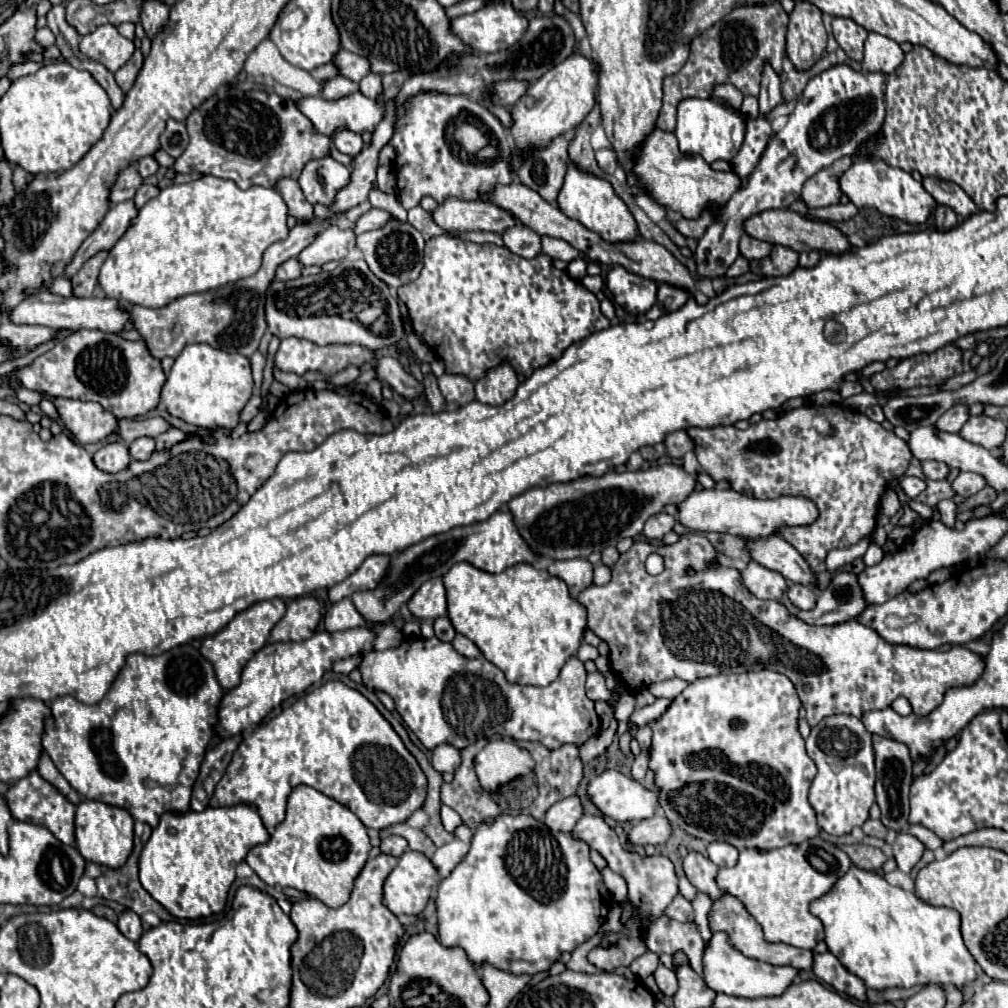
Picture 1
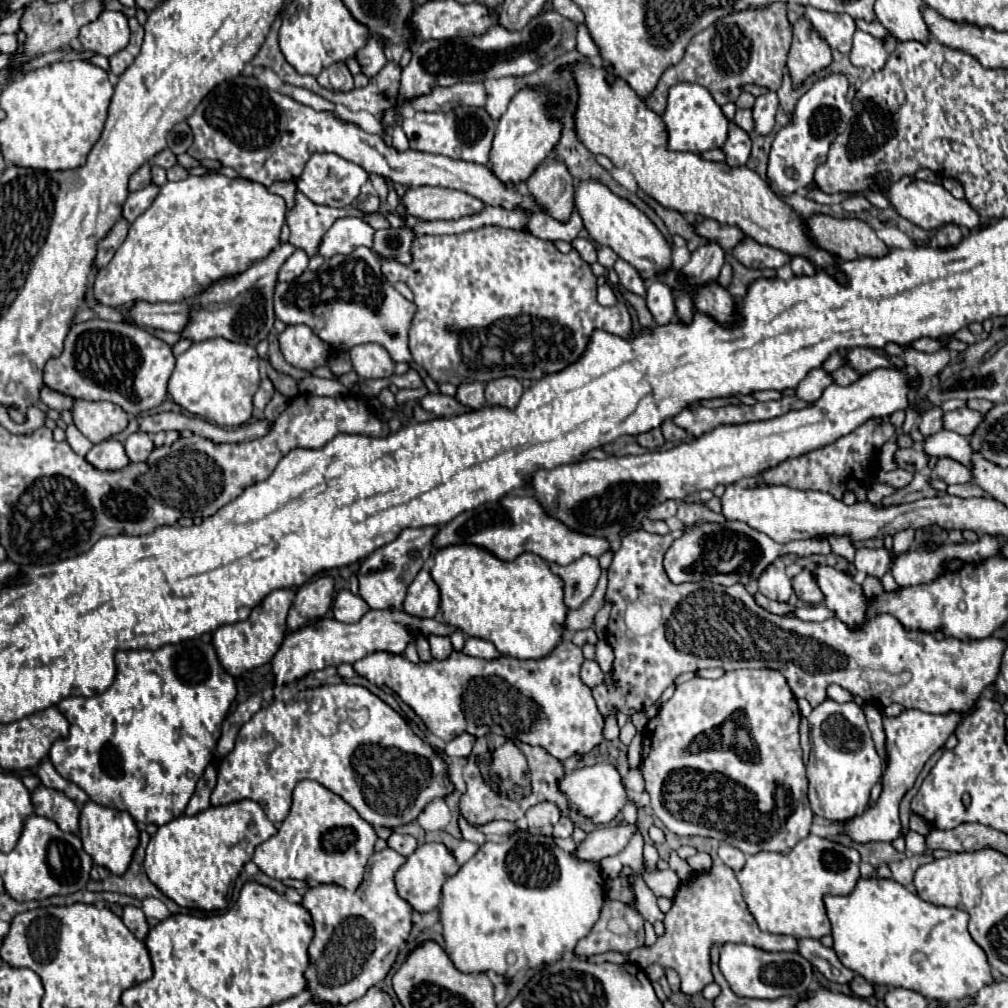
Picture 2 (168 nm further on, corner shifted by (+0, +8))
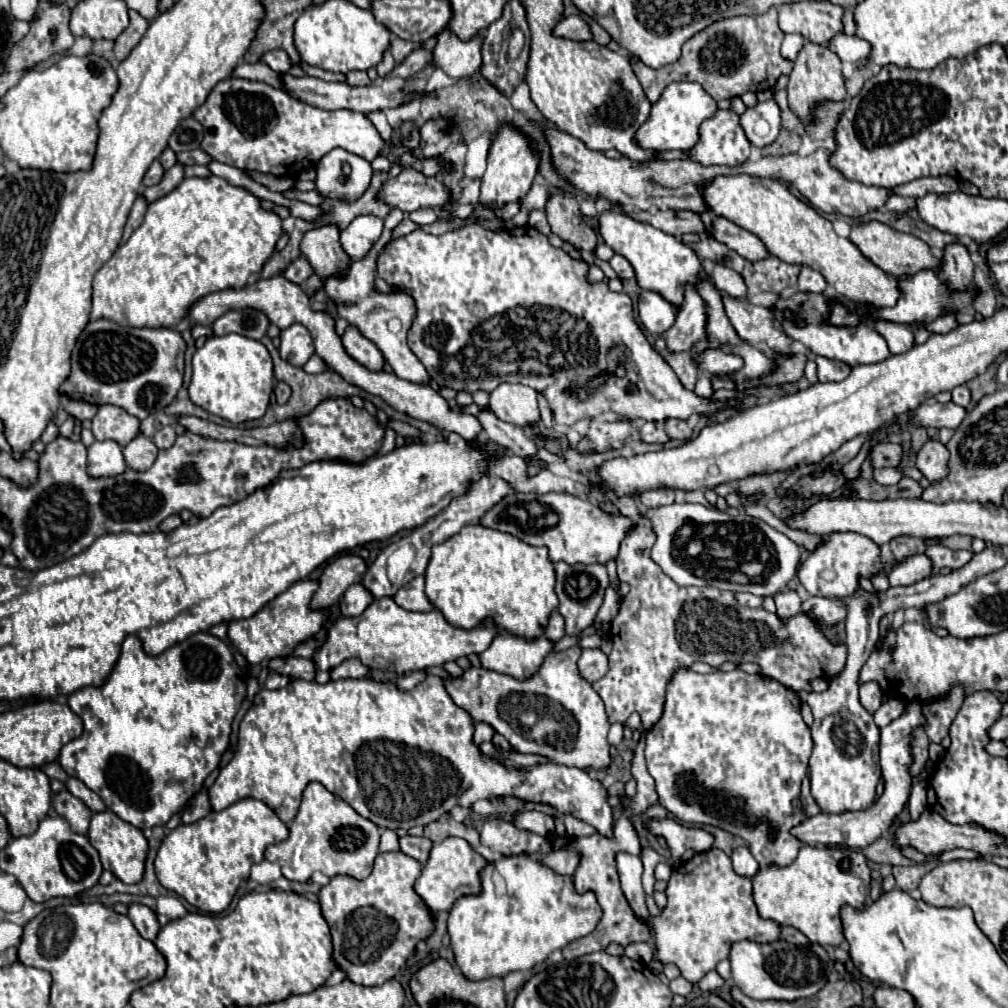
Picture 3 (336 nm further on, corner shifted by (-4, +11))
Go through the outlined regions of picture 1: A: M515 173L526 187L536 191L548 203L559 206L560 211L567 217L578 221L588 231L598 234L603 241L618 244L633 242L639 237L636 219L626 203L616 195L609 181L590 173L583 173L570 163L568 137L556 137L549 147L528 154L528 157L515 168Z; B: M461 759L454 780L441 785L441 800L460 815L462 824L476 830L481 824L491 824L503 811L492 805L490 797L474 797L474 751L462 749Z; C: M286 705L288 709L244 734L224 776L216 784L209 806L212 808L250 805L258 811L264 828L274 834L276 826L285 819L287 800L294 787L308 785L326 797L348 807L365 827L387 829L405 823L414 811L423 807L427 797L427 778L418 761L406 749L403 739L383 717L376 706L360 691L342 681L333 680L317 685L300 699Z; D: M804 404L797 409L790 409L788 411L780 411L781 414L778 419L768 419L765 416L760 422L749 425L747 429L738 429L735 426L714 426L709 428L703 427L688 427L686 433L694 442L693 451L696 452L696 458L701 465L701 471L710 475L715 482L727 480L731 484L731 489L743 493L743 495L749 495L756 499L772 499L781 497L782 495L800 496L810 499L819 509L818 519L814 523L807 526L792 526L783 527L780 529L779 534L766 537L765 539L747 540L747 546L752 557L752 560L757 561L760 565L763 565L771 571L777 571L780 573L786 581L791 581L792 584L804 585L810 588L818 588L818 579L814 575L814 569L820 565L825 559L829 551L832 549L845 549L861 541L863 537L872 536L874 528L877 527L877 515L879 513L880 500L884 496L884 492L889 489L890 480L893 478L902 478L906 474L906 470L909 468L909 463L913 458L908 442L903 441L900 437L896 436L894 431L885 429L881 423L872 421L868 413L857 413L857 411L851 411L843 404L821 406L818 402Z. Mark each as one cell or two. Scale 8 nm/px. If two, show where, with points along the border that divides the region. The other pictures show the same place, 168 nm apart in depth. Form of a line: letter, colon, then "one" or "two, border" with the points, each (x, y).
A: two, border (570, 163), (566, 167), (563, 182), (558, 191), (557, 205)
B: one
C: one
D: two, border (779, 533), (797, 551), (813, 570)

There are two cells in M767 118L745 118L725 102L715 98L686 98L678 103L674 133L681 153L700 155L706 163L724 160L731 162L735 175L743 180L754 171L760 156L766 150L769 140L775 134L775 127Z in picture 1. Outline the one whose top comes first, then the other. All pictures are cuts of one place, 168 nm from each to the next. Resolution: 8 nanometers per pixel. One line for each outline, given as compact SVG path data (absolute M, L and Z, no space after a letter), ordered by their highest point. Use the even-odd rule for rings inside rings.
M686 98L678 103L676 128L673 132L681 153L689 157L700 155L709 164L718 160L732 162L745 139L745 120L740 112L734 111L719 99Z
M759 117L757 119L747 118L745 120L745 139L738 150L738 154L732 159L731 167L735 175L743 180L747 179L754 171L760 156L766 150L769 140L775 134L773 123L767 118Z

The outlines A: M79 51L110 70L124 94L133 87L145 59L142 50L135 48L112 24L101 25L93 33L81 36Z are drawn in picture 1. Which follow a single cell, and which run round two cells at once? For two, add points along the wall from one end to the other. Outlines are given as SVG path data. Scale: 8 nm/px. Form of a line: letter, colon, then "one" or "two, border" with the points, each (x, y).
A: two, border (135, 48), (126, 62), (112, 73)

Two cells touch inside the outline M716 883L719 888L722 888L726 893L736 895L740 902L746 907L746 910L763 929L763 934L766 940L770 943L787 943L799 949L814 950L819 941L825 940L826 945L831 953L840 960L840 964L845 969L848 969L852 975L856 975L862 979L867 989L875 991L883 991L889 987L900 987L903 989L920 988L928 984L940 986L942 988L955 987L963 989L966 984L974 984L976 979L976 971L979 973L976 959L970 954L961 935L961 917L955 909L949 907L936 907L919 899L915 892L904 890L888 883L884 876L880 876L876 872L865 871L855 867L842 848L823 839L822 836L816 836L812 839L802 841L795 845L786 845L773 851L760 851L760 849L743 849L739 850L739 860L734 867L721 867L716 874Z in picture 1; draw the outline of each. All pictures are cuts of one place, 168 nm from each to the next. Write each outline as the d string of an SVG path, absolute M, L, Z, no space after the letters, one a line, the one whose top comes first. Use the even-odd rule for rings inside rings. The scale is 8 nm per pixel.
M819 835L773 851L739 850L738 863L734 867L719 868L715 880L719 888L740 899L762 927L768 942L787 943L812 951L819 941L825 940L825 929L822 921L810 913L810 904L829 893L852 864L842 848Z
M852 864L850 869L846 872L846 875L838 879L834 887L831 887L829 893L812 901L809 908L810 913L818 917L823 923L825 929L825 942L829 951L840 960L840 964L842 964L845 969L848 969L852 975L856 975L856 977L862 979L867 989L883 991L889 989L889 987L900 987L908 990L910 988L920 988L928 984L933 984L942 988L955 987L961 990L966 984L974 984L973 981L976 979L976 971L979 973L976 959L974 959L966 945L964 945L964 940L961 935L961 917L955 909L929 905L922 901L922 899L919 899L917 895L915 895L915 892L910 892L903 888L901 889L899 886L897 887L888 883L888 881L884 879L884 876L880 876L876 872L865 871L865 869L859 869L859 867L855 867Z

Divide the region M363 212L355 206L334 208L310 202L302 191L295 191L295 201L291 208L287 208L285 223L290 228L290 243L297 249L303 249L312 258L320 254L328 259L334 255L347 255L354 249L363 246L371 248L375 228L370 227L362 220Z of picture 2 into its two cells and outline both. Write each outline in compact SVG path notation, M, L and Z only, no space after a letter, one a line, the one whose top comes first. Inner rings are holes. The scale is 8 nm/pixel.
M295 191L295 201L287 208L285 223L290 228L290 243L297 249L303 249L312 258L317 254L319 240L332 227L334 221L341 217L361 218L363 212L355 206L334 208L310 202L302 191Z
M347 216L336 219L319 240L317 254L328 259L334 255L347 255L360 246L371 248L374 230L362 218Z

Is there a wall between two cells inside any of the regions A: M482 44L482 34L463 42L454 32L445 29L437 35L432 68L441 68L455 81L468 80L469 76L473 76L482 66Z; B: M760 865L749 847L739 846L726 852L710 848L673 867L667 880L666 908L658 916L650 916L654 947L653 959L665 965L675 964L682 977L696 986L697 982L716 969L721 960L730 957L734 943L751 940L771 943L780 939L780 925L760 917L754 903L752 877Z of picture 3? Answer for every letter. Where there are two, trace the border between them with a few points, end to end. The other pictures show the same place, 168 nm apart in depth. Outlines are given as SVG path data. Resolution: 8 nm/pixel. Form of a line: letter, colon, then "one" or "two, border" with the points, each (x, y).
A: one
B: two, border (730, 852), (730, 861), (733, 869), (740, 875), (751, 878)

